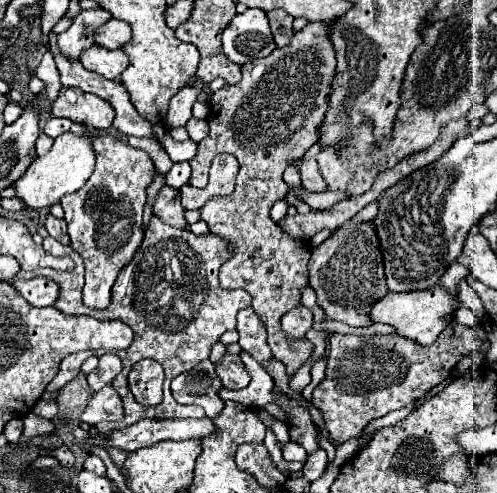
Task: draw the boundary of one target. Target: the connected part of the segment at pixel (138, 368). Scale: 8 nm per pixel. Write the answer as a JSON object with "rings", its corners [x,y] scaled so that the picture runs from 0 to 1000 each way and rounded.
{"rings":[[[280,730],[260,755],[260,787],[284,822],[312,824],[328,811],[328,746],[312,730]]]}

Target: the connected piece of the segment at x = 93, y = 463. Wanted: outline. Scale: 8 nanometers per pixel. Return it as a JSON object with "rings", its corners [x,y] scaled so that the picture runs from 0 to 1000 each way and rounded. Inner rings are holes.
{"rings":[[[175,925],[175,933],[171,933],[171,953],[183,953],[183,957],[191,957],[195,966],[211,966],[211,941],[207,941],[207,933],[199,929],[199,925]]]}

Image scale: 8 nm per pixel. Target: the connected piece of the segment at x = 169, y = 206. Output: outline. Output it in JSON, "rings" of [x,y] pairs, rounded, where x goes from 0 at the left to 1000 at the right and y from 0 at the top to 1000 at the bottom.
{"rings":[[[328,377],[312,402],[312,438],[320,438],[324,450],[332,450],[336,458],[348,458],[348,462],[372,462],[376,450],[368,442],[368,422],[360,414],[360,385],[352,381],[340,381],[340,377]]]}

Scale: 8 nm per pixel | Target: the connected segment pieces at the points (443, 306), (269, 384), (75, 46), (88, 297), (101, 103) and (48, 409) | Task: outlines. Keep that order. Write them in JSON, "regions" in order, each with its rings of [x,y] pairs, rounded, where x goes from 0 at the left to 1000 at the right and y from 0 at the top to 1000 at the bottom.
{"regions":[[[[883,576],[867,588],[835,588],[819,596],[791,596],[783,592],[775,604],[759,609],[742,633],[742,645],[751,653],[771,653],[795,665],[795,677],[831,690],[843,702],[867,702],[883,673],[903,657],[907,641],[915,633],[915,617],[907,596],[899,596]]],[[[485,710],[485,730],[493,730],[493,742],[505,759],[505,779],[489,791],[441,791],[441,803],[449,803],[449,811],[473,811],[497,828],[533,828],[537,819],[557,819],[557,824],[577,824],[577,828],[598,828],[610,824],[606,811],[594,807],[577,807],[577,803],[557,803],[549,795],[549,767],[525,746],[521,734],[505,730],[505,722]]],[[[207,16],[159,24],[151,32],[147,49],[139,53],[139,61],[131,61],[127,69],[115,73],[119,101],[127,105],[127,114],[135,114],[139,122],[159,122],[159,105],[167,105],[167,97],[175,97],[175,89],[191,89],[187,85],[191,57],[211,49],[219,37],[223,37],[223,28]]],[[[187,276],[183,296],[191,308],[191,345],[167,381],[127,398],[123,418],[139,454],[143,503],[167,519],[175,544],[163,609],[179,625],[211,629],[223,613],[223,580],[231,576],[235,556],[264,527],[272,503],[280,503],[288,487],[284,442],[312,337],[292,308],[252,292],[235,276]]],[[[123,178],[119,199],[103,211],[107,235],[127,235],[179,260],[215,264],[227,252],[231,223],[219,207],[159,178]]],[[[78,811],[64,828],[64,836],[97,852],[107,852],[117,836],[113,813]]]]}

